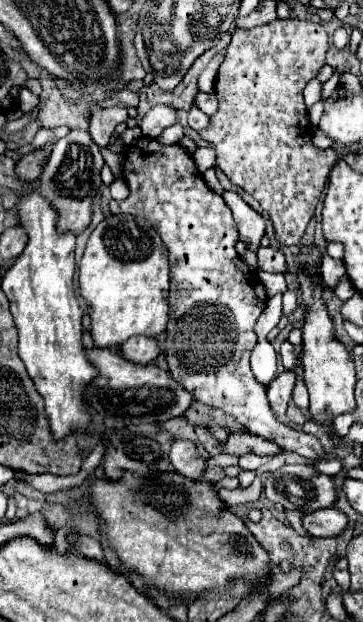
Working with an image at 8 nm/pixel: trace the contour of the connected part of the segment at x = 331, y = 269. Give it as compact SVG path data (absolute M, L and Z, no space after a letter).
M323 256L323 262L321 262L321 278L323 278L323 284L333 290L335 284L337 284L337 280L341 276L345 276L343 262L341 260L333 260L329 256Z

